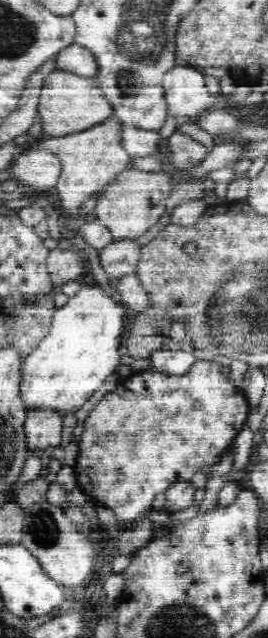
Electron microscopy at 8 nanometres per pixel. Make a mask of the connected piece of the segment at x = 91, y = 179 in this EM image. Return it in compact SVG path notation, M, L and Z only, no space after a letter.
M112 113L110 117L88 129L64 137L41 138L37 146L32 147L32 149L51 151L62 162L62 173L54 190L59 195L61 208L70 214L70 219L74 220L79 215L81 205L91 197L92 193L102 189L108 181L114 179L118 173L122 173L122 169L130 165L132 157L125 148L125 129L121 118Z

